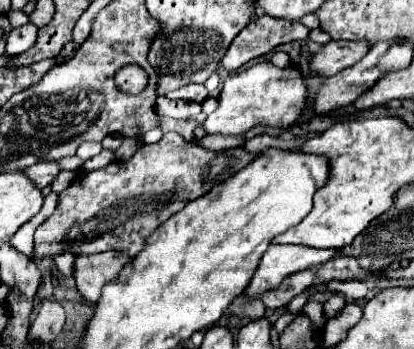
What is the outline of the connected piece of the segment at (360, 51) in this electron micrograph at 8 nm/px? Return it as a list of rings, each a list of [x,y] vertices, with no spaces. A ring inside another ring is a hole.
[[[330,40],[326,46],[322,46],[312,58],[308,60],[312,74],[328,78],[336,72],[356,64],[364,54],[368,52],[368,46],[364,42],[348,42],[348,40]]]

